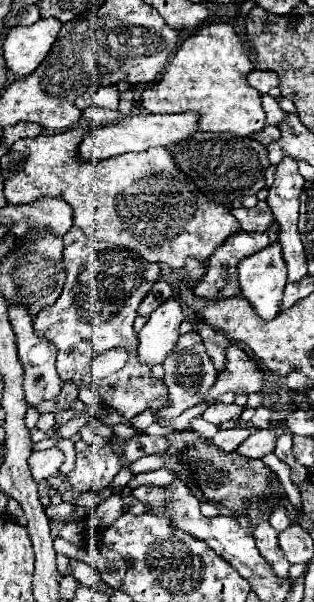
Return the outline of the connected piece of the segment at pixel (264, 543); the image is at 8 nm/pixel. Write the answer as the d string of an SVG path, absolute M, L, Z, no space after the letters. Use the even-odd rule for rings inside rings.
M266 516L262 518L262 522L258 524L258 528L254 530L254 538L256 538L256 544L258 544L258 550L262 554L262 558L272 566L274 574L278 578L290 578L288 576L288 568L290 568L290 562L286 560L286 556L282 556L282 550L278 548L278 536L276 532L270 528Z

